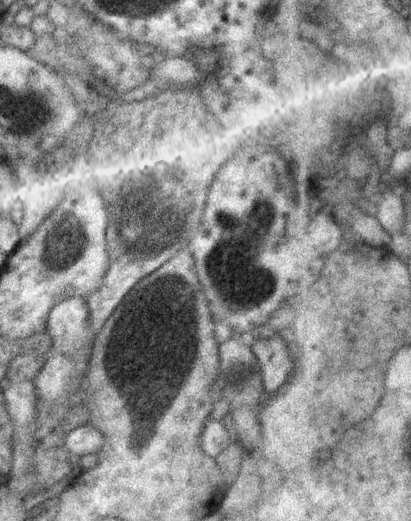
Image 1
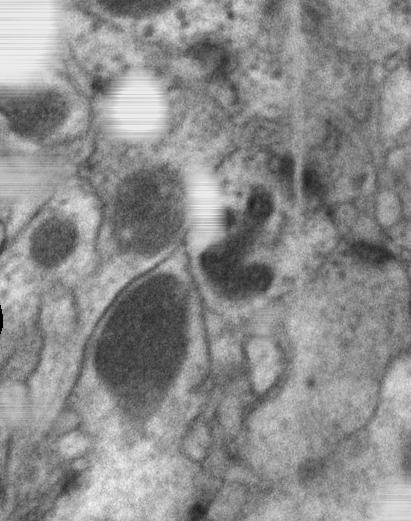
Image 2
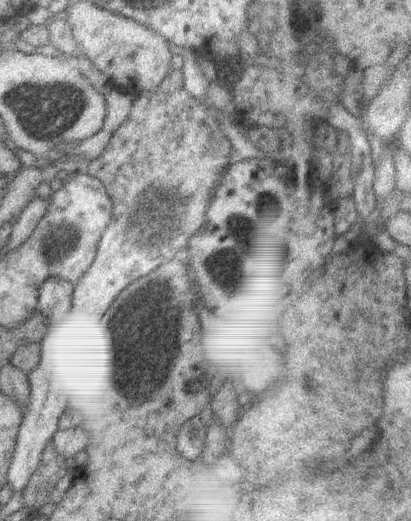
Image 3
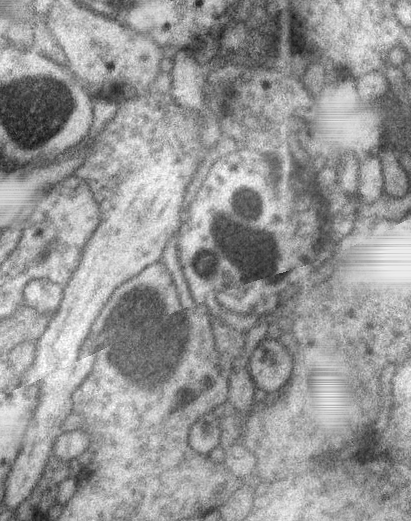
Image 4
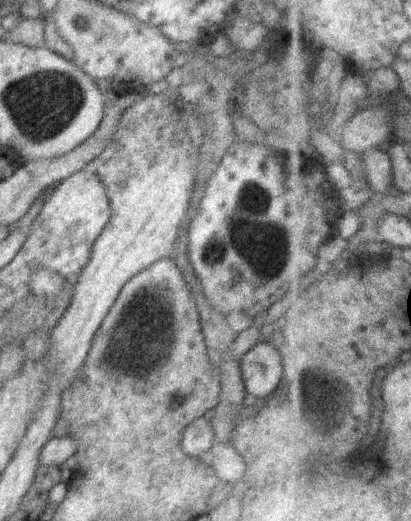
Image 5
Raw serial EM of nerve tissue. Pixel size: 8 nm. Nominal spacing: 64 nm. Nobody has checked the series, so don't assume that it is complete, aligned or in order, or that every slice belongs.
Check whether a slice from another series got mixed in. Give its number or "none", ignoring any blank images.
none

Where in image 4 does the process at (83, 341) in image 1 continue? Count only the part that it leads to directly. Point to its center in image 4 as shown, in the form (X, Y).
(44, 296)

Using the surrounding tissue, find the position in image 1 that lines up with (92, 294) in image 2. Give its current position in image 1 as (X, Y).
(101, 293)

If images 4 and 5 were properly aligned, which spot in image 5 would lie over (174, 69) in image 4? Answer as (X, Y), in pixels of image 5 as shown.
(184, 65)

